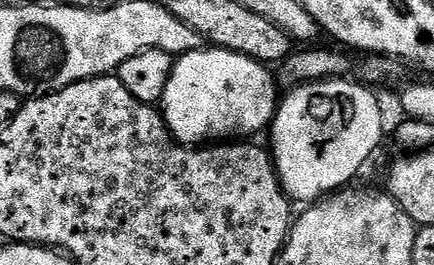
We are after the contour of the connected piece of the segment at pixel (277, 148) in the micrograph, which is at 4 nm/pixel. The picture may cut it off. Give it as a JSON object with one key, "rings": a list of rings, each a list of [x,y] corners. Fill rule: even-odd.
{"rings":[[[205,46],[200,50],[184,53],[174,63],[173,73],[167,82],[165,97],[160,107],[165,117],[165,127],[178,144],[205,146],[210,142],[229,142],[234,138],[253,138],[273,120],[273,148],[271,155],[277,168],[277,176],[286,196],[294,201],[316,202],[348,185],[349,180],[369,159],[381,144],[385,132],[385,116],[381,104],[372,87],[348,79],[318,80],[316,84],[298,84],[285,96],[285,101],[277,108],[277,88],[273,76],[266,65],[252,60],[250,56],[240,56],[225,48]]]}

